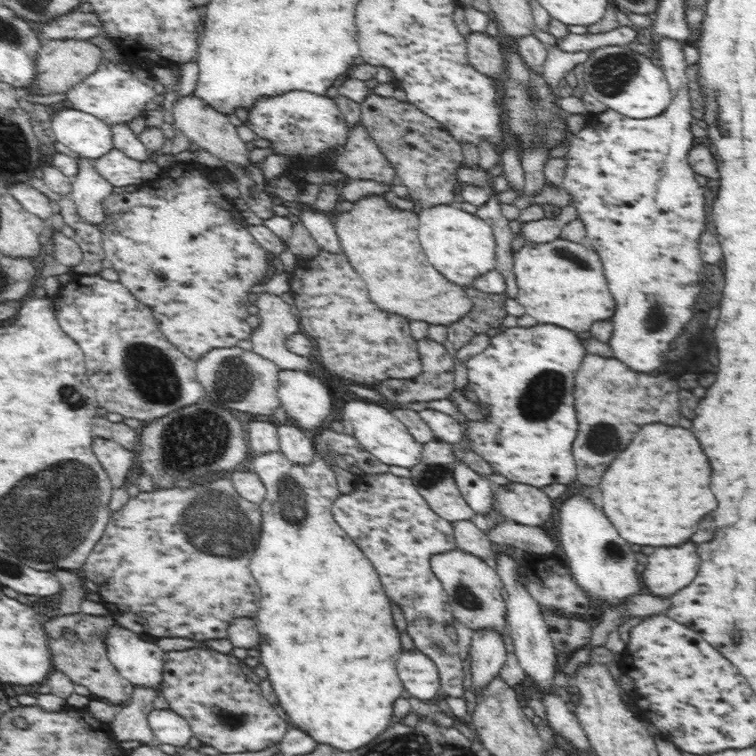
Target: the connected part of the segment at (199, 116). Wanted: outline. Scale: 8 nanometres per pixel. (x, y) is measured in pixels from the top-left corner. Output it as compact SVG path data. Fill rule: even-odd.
M194 93L175 100L172 116L174 116L176 128L179 128L190 142L194 142L200 148L199 150L206 150L206 152L210 152L222 162L232 162L232 164L241 168L250 166L246 142L240 139L232 122L227 119L226 115L207 105L204 100L199 99Z

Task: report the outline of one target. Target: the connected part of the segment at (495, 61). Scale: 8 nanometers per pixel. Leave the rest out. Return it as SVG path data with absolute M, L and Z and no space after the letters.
M478 31L471 32L467 38L467 57L470 66L492 79L498 78L505 66L505 58L498 41L498 37Z

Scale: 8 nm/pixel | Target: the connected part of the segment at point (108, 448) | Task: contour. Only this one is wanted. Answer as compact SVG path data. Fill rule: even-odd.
M94 438L94 454L96 454L104 470L108 473L114 489L124 486L128 470L135 463L133 451L125 449L114 439Z

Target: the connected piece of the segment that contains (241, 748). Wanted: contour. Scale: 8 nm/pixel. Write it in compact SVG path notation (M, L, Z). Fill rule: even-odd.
M191 648L169 651L164 654L161 694L169 703L169 709L176 712L190 724L193 734L203 745L216 748L222 754L260 752L279 744L290 725L286 718L278 716L276 708L261 694L258 683L246 677L240 667L240 659L231 653L222 654L211 648Z

